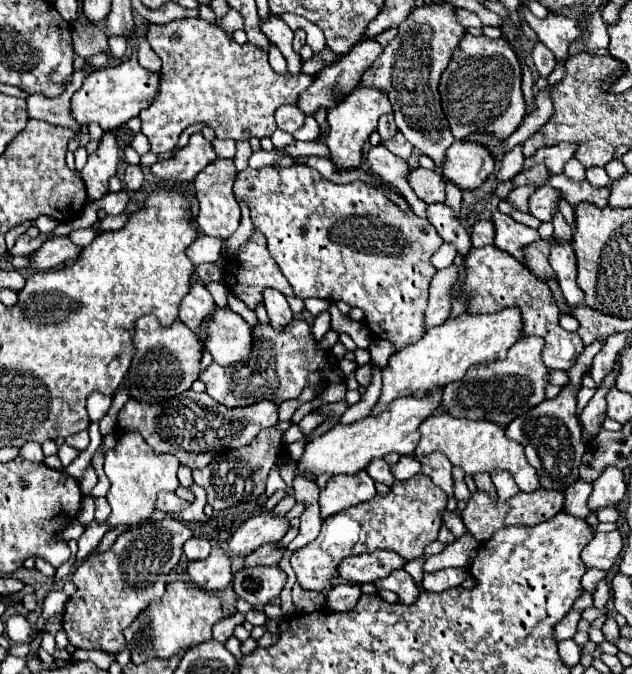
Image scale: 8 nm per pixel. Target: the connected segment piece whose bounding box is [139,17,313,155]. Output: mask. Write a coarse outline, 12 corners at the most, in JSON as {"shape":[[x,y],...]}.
{"shape":[[201,17],[149,25],[161,57],[141,133],[161,155],[181,131],[263,139],[311,75]]}

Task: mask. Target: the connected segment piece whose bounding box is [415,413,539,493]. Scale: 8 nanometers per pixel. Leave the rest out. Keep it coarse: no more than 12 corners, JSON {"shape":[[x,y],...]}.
{"shape":[[427,417],[415,457],[433,451],[465,475],[509,471],[521,491],[539,477],[497,423]]}

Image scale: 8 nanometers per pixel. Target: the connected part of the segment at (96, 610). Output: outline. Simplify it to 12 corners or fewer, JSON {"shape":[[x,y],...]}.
{"shape":[[143,523],[73,573],[63,629],[117,655],[191,529]]}

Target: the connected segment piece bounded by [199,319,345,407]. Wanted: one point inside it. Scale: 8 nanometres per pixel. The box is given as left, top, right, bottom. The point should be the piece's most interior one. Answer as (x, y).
(282, 363)

